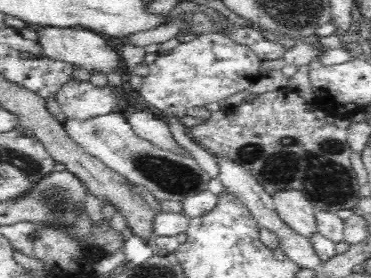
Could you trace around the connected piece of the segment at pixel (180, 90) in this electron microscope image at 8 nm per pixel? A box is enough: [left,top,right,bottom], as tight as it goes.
[139,33,262,118]

